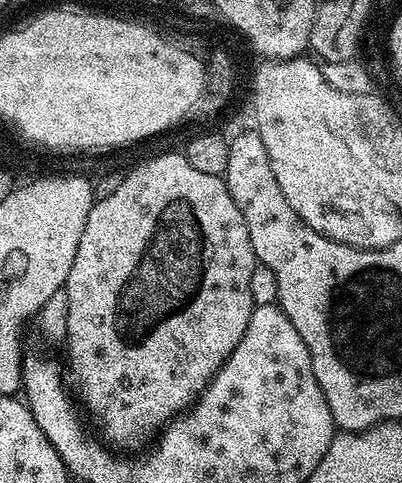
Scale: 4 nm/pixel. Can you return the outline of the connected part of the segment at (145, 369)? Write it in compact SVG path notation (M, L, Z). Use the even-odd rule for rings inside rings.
M179 151L164 152L161 156L150 157L145 164L138 165L132 173L129 171L125 175L122 186L118 186L118 190L114 190L110 198L102 198L93 203L86 218L86 230L82 230L82 242L78 242L78 254L74 254L74 266L70 266L66 285L70 302L66 341L69 364L67 367L70 369L71 379L72 376L76 379L75 391L78 393L83 411L90 420L92 415L91 423L94 428L96 423L97 428L95 431L113 449L143 449L172 417L180 415L195 404L196 397L216 377L217 370L227 362L230 354L234 354L234 346L238 346L238 342L242 342L242 334L246 334L246 326L250 322L250 314L254 307L250 298L250 274L254 274L257 263L254 246L250 246L250 230L246 230L242 210L238 210L238 206L234 206L234 198L230 198L230 190L223 175L202 174L197 168L190 166L186 156Z

